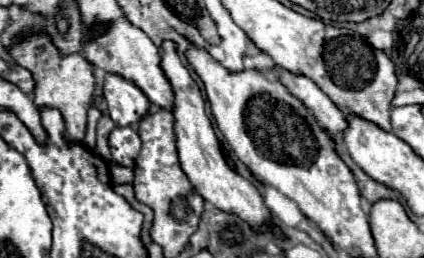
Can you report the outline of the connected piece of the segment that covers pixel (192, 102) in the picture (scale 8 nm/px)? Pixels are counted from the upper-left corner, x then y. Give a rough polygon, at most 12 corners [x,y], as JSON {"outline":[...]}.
{"outline":[[177,45],[159,47],[181,169],[205,201],[263,231],[259,191],[227,165]]}

